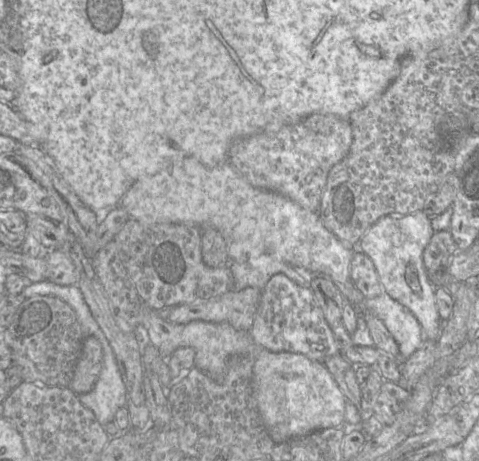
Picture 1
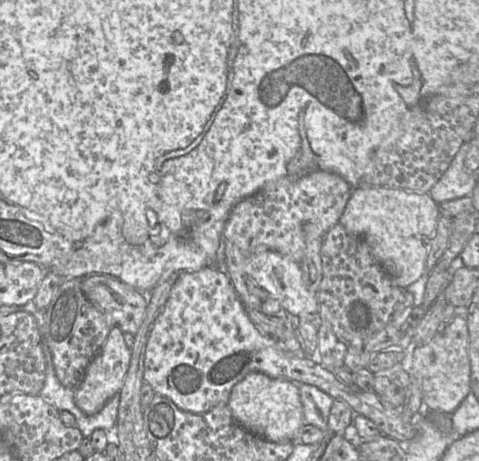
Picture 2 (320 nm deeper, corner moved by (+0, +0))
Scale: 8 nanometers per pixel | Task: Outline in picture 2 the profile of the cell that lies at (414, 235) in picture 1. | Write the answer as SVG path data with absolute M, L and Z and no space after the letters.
M360 185L353 188L339 223L366 241L375 260L405 290L426 273L430 243L440 216L439 204L429 193Z

